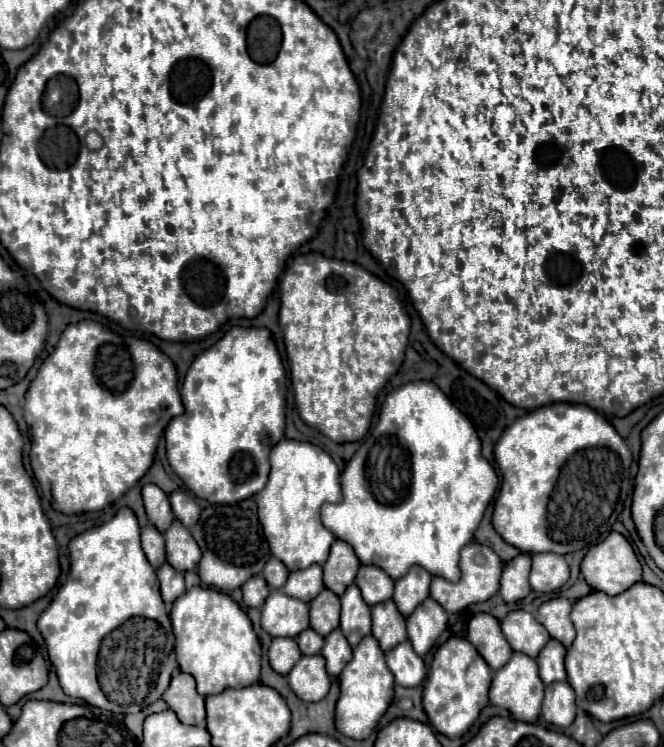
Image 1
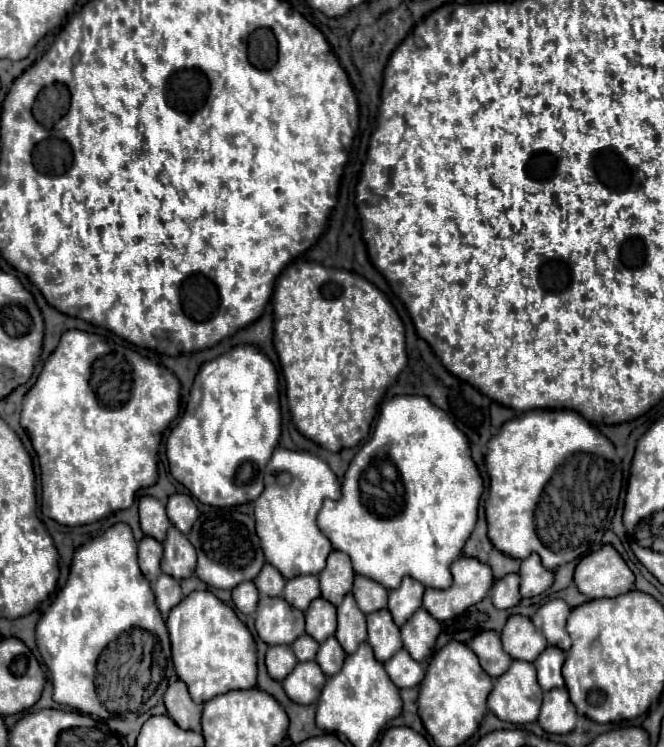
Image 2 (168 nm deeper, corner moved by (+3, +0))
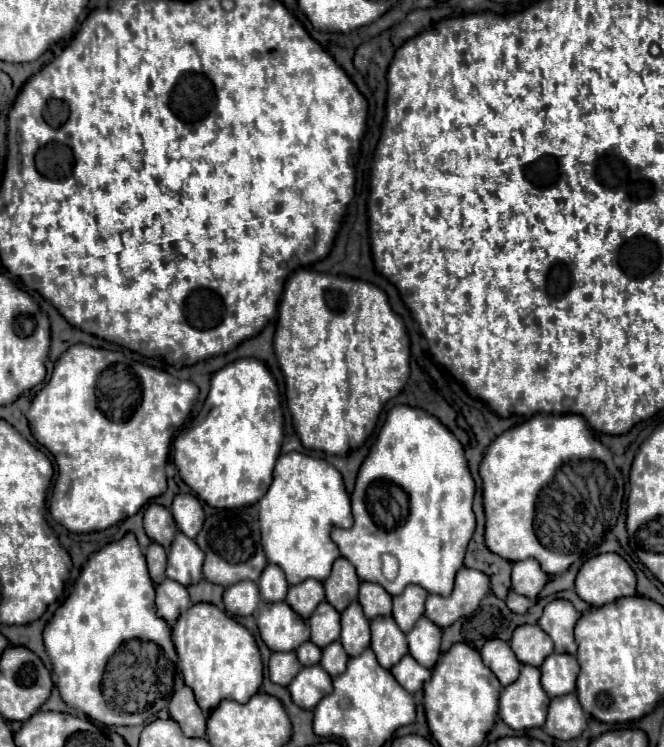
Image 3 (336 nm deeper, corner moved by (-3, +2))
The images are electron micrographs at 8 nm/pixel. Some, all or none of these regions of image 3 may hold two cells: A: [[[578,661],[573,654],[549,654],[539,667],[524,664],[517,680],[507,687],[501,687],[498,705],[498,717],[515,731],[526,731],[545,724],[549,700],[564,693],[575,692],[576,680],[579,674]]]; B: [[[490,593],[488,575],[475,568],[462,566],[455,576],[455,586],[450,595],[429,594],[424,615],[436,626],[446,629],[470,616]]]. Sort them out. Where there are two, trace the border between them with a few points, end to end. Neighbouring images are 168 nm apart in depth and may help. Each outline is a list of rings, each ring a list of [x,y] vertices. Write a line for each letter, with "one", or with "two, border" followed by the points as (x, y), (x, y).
A: two, border (539, 667), (541, 686), (550, 699)
B: one

